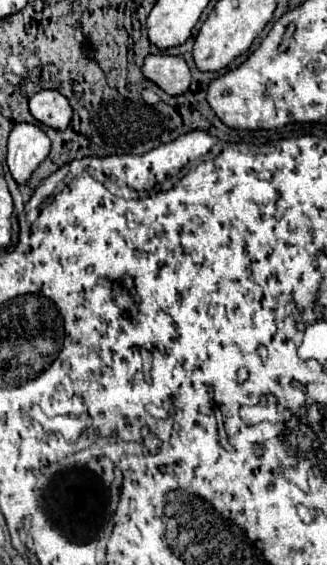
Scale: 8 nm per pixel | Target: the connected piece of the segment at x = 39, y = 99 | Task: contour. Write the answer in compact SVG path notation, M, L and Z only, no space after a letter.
M41 90L29 98L31 114L45 126L65 130L71 120L71 106L57 90Z

